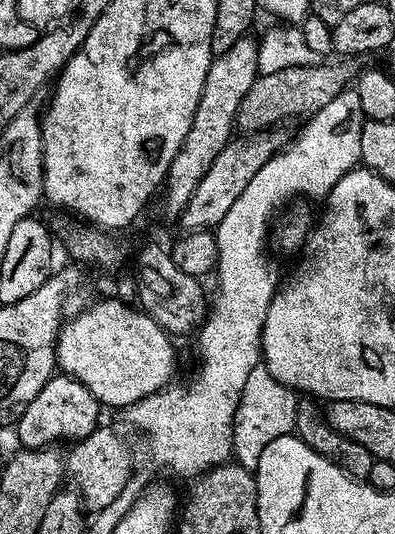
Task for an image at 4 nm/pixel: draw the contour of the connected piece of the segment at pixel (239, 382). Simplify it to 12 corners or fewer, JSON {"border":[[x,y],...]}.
{"border":[[342,91],[250,178],[216,225],[216,309],[200,377],[123,411],[161,468],[233,455],[278,290],[274,217],[361,163],[366,117]]}

